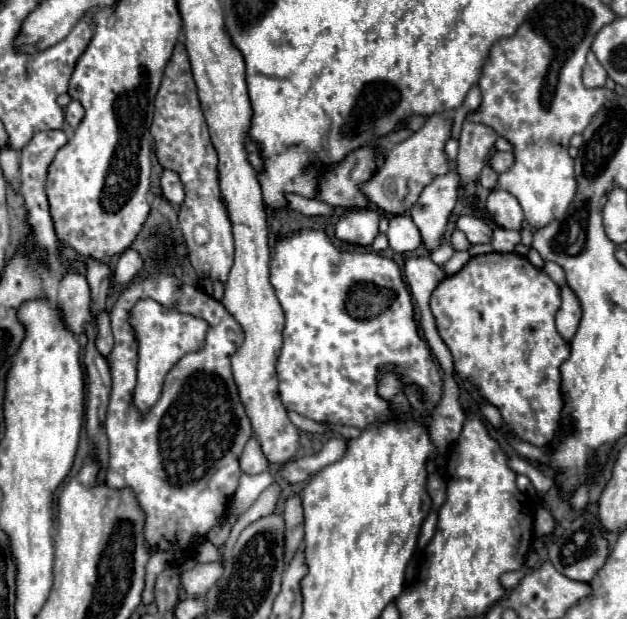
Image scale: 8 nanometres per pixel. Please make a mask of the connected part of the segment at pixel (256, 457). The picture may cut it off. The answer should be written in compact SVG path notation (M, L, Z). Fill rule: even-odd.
M251 435L251 439L247 441L241 457L239 457L239 463L241 463L241 471L245 473L263 473L269 469L269 461L267 457L263 455L261 447L259 447L259 441L255 435Z

